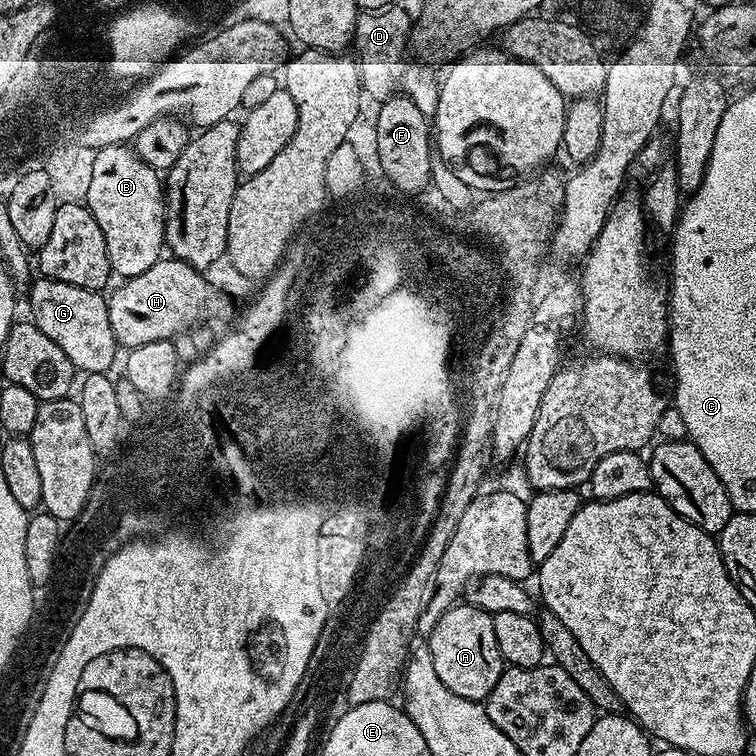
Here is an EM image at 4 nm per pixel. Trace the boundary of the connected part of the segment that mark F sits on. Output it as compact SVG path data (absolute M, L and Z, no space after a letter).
M389 96L379 105L378 110L378 158L381 159L386 178L400 194L419 194L433 179L434 140L430 135L430 120L427 115L424 117L423 110L416 104L419 103L410 96Z

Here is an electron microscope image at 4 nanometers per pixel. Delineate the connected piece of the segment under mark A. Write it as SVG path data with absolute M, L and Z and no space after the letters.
M460 602L450 610L446 610L446 614L442 614L442 618L438 618L434 630L427 633L426 636L434 674L438 674L438 678L450 691L467 700L477 702L487 700L490 690L494 690L498 678L506 667L504 655L498 650L498 638L494 638L494 622L492 618L491 612L483 612L475 608L473 604Z

